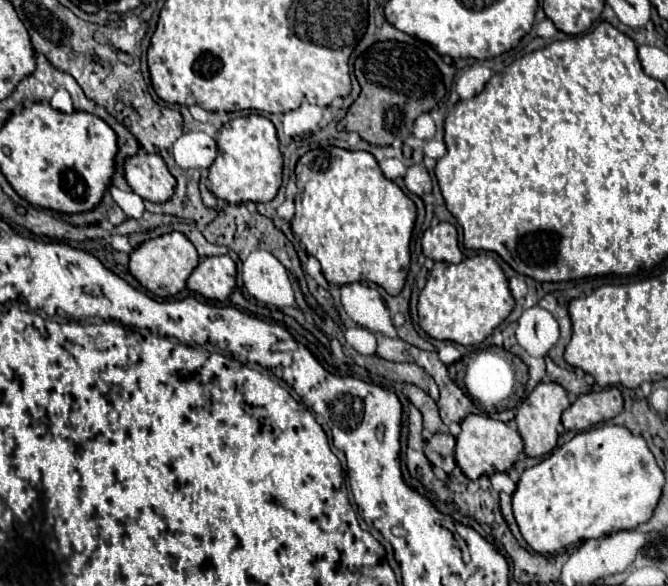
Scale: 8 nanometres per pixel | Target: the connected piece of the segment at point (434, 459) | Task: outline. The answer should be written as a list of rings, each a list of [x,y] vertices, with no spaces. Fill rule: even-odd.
[[[434,434],[434,438],[430,442],[426,442],[424,448],[428,460],[440,468],[446,470],[446,474],[452,474],[452,470],[456,468],[456,460],[454,460],[454,436],[450,434]]]

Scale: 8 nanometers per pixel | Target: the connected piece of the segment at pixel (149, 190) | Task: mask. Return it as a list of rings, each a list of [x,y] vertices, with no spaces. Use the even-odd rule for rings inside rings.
[[[138,152],[130,156],[124,178],[140,198],[150,202],[166,202],[174,192],[174,178],[160,154]]]

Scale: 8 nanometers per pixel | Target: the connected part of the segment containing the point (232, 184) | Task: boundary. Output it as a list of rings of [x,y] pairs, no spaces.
[[[260,114],[234,118],[220,128],[216,142],[218,156],[210,166],[208,190],[228,204],[270,202],[282,184],[282,154],[274,124]]]

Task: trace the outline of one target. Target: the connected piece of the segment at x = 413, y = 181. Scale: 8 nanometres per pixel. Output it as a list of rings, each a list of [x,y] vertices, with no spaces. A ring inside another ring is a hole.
[[[424,164],[410,166],[404,176],[404,184],[416,196],[424,196],[424,194],[432,192],[432,180],[430,180],[430,174]]]

